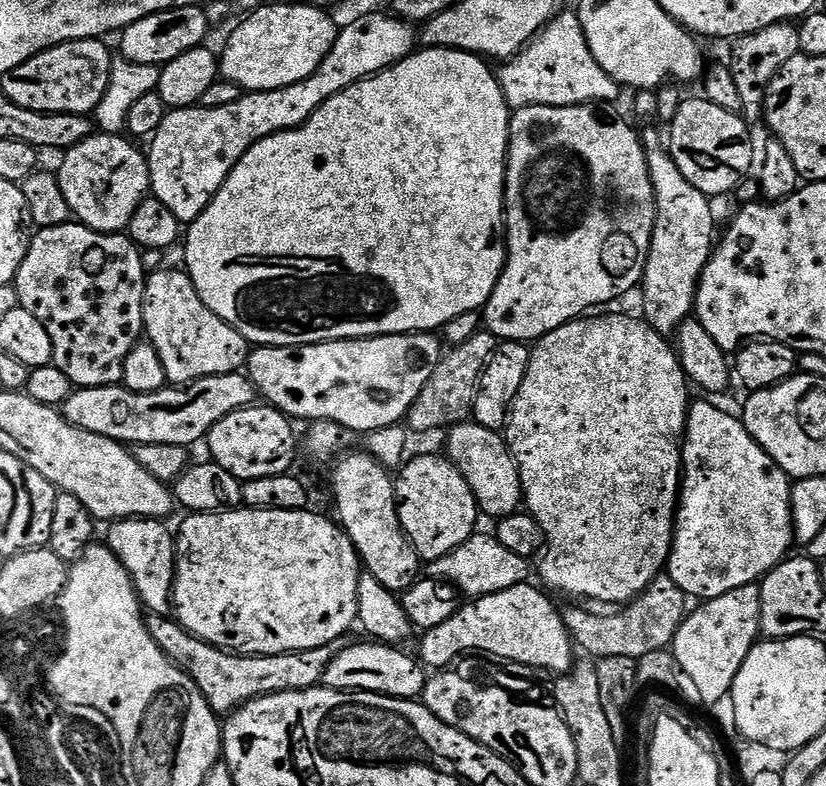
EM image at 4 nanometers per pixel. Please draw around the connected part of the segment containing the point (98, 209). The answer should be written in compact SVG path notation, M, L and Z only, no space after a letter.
M93 134L63 153L64 161L58 167L62 194L66 194L66 202L70 202L73 217L96 232L123 233L134 218L139 204L149 195L147 155L139 152L131 143L135 144L123 135Z

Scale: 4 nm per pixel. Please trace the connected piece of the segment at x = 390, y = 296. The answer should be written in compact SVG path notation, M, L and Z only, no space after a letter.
M425 47L423 50L413 52L412 55L406 57L402 62L391 64L386 70L382 70L378 74L368 77L366 80L359 80L358 83L350 85L346 90L334 94L334 98L330 98L325 102L302 126L291 128L288 132L275 132L273 136L267 136L265 140L260 140L254 146L250 146L250 150L246 150L244 157L236 163L234 170L218 190L218 194L208 203L206 210L202 210L202 214L196 220L191 221L186 228L186 239L182 244L185 264L183 264L183 267L197 288L202 302L218 318L225 320L232 328L236 328L247 341L256 346L267 346L270 348L300 348L303 344L325 344L331 340L362 340L365 336L397 336L403 332L435 333L462 314L480 312L484 305L488 303L490 294L494 290L494 286L504 269L504 263L508 261L508 241L504 226L504 175L506 174L506 162L508 161L508 121L510 119L510 109L500 89L497 73L493 69L491 72L487 66L489 67L474 52L459 52L456 48Z

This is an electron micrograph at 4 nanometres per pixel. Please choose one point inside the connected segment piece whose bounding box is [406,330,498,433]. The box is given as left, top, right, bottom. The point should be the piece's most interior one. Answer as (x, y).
(449, 395)

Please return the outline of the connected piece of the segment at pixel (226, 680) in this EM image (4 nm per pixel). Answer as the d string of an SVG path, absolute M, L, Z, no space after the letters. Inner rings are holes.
M171 615L147 617L148 629L158 646L191 678L213 712L231 714L246 702L275 692L293 692L315 688L323 681L326 666L335 658L336 644L318 646L305 652L287 652L277 656L246 656L215 648L189 634Z

